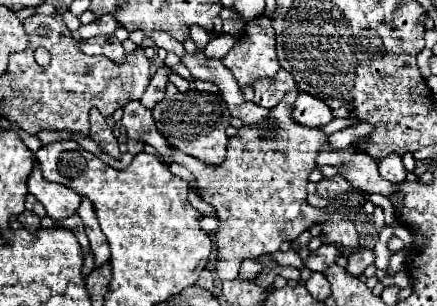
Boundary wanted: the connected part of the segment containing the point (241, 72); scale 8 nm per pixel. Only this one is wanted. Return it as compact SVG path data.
M267 16L245 26L245 34L233 50L223 58L223 64L233 72L239 86L245 88L257 78L273 78L279 70L275 52L275 30Z

